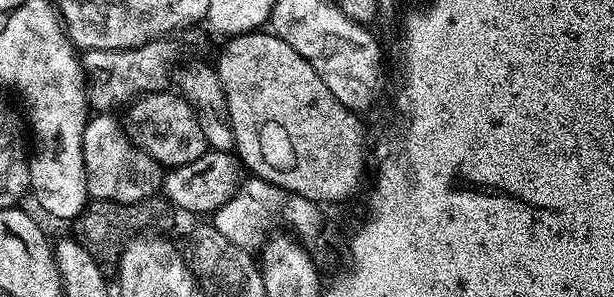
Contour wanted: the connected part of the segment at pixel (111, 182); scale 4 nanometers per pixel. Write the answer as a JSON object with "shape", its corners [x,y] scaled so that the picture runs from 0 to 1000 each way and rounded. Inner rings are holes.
{"shape":[[[182,380],[151,384],[137,428],[134,596],[145,667],[151,673],[197,680],[212,660],[213,680],[223,684],[249,667],[264,630],[262,556],[210,471],[199,431],[197,404]],[[207,640],[215,657],[208,657]]]}

